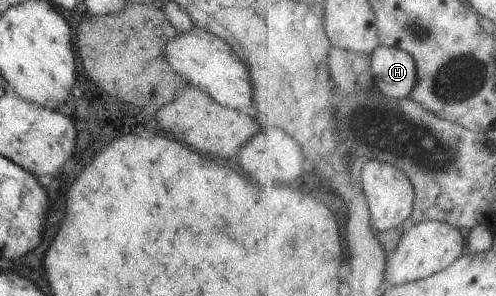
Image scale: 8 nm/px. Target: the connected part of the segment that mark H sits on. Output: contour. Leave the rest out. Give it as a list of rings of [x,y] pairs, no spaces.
[[[381,45],[373,55],[373,70],[381,94],[407,99],[420,83],[416,56],[397,46]]]

